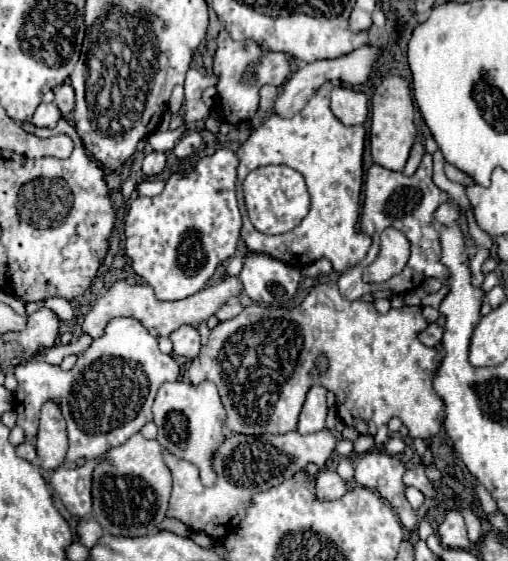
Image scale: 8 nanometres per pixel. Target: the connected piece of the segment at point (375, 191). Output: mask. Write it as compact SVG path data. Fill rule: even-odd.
M425 154L421 166L417 168L417 172L413 176L405 176L403 172L393 172L393 170L373 164L365 176L365 200L363 200L361 220L359 220L361 232L371 236L371 248L357 266L347 268L339 276L339 282L337 282L339 292L347 300L357 300L367 292L375 292L381 288L393 288L397 294L405 294L405 292L415 290L427 278L447 280L447 266L443 266L439 262L439 238L435 238L435 230L431 230L431 214L435 212L435 206L439 206L439 202L443 198L451 200L431 180L431 154ZM389 226L401 230L411 240L411 258L409 258L405 270L401 274L397 274L395 278L389 278L387 282L381 282L381 284L367 284L361 280L361 270L375 256L375 252L379 248L379 234Z

